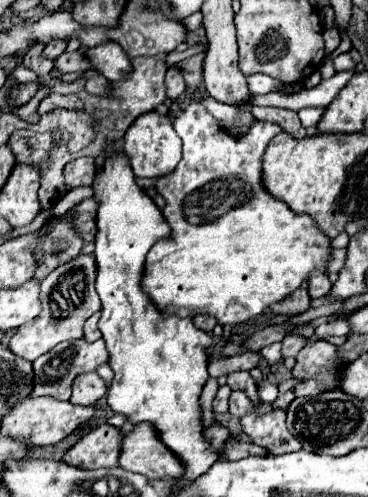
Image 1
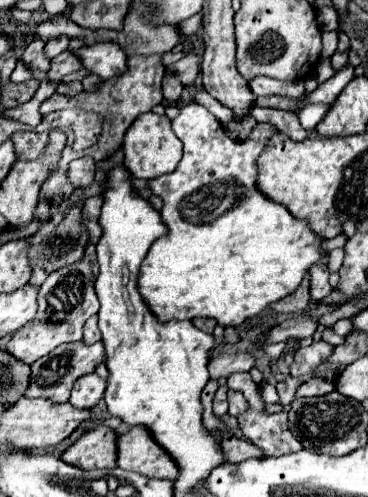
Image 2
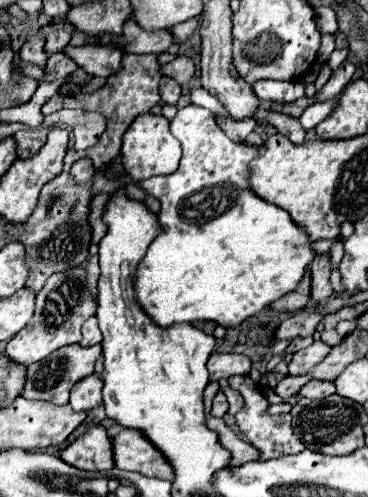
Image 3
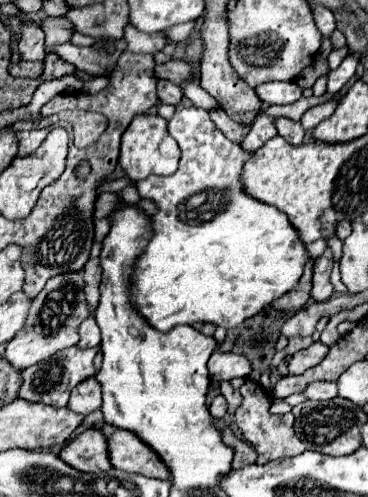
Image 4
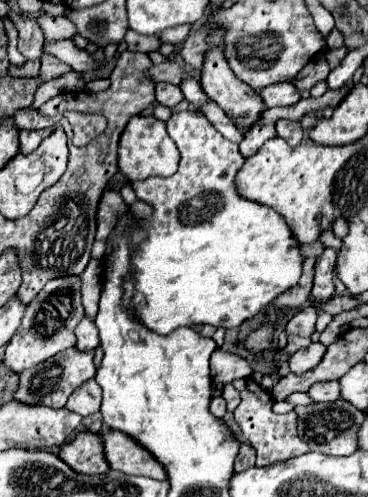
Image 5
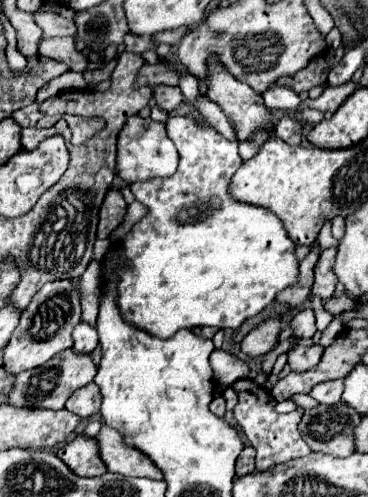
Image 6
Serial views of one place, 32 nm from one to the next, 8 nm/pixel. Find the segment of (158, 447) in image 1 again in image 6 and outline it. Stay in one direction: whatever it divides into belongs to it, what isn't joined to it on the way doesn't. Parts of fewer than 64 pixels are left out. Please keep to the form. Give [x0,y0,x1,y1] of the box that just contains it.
[98,426,162,480]

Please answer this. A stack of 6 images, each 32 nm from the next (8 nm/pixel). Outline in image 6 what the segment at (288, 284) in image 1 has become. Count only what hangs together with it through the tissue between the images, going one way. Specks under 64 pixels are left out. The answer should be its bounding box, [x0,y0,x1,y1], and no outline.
[118,114,300,338]

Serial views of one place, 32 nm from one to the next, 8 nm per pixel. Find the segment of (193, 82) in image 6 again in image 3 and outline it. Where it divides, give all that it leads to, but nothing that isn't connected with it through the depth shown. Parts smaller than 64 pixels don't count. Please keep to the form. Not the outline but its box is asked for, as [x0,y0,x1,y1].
[190,88,228,118]

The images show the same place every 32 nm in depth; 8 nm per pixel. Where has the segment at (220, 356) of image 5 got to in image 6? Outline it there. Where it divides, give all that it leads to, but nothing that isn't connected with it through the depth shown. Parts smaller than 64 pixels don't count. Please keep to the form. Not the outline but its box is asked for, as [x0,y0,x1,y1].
[210,350,248,384]

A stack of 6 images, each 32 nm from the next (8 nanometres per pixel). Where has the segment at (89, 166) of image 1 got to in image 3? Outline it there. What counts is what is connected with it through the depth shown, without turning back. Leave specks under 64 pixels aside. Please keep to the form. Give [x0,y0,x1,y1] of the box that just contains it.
[72,158,94,184]

